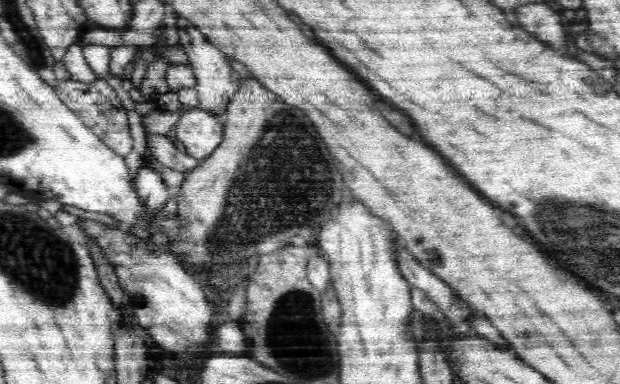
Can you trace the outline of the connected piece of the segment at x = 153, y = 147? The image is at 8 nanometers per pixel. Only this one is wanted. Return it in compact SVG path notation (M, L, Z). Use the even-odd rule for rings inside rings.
M147 133L147 148L150 148L151 155L155 157L162 165L190 173L192 169L198 167L199 160L194 156L183 153L174 147L172 134L158 135L156 133Z

